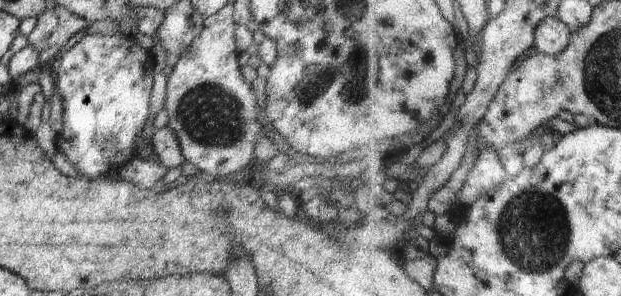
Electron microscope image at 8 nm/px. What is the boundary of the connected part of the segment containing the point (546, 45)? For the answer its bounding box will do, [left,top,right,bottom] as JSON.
[535,17,572,55]

